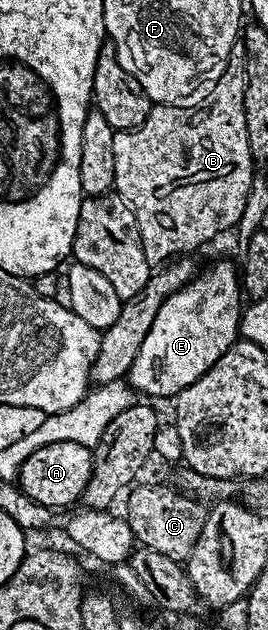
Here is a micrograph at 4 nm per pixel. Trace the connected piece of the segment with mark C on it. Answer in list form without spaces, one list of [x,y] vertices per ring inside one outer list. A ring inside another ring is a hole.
[[[138,486],[130,491],[131,495],[126,495],[128,498],[125,511],[136,543],[183,562],[193,552],[193,544],[197,544],[201,528],[205,528],[208,507],[200,499],[186,492],[176,492],[174,489],[171,491],[167,486]]]

